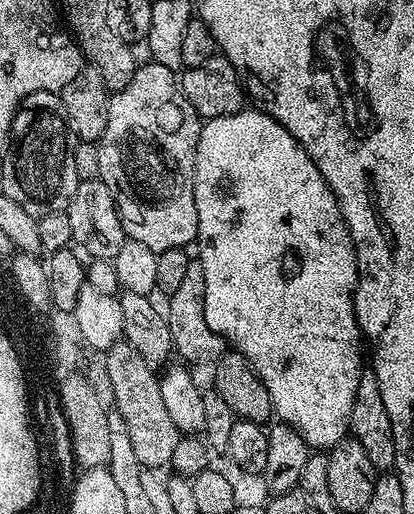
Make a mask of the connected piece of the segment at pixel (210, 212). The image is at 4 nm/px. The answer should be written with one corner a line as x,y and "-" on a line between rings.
243,110
225,116
224,118
212,118
205,121
200,130
200,138
196,146
196,162
194,163
194,197
196,198
196,214
198,215
198,241
200,242
200,256
202,265
204,266
204,286
206,293
204,294
204,318
208,318
208,326
212,326
212,330
216,334
220,334
222,339
233,351
239,352
244,358
248,358
248,362
252,366
252,370
256,370
256,374
260,378
260,382
264,382
264,390
268,390
268,398
272,398
272,406
274,407
274,416
281,423
292,425
300,434
300,438
304,438
304,442
309,444
314,450
329,450
334,444
340,442
348,436
350,430
350,415
352,414
352,402
356,402
356,386
360,386
360,378
364,371
362,365
362,352
364,356
364,337
362,331
358,329
358,319
354,313
354,288
358,284
358,259
354,253
354,242
350,237
350,231
346,225
346,220
342,217
342,211
338,205
338,197
334,191
328,186
328,182
324,182
322,172
316,170
316,162
312,162
312,158
308,158
306,148
300,146
300,142
296,142
296,138
292,138
292,134
288,134
288,130
284,130
284,126
280,126
280,122
276,122
276,118
272,118
268,113
261,110

